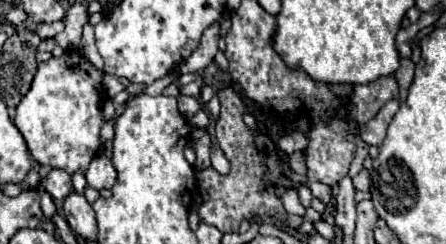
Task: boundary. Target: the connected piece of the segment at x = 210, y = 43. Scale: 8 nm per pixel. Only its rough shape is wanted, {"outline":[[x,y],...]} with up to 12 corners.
{"outline":[[220,23],[204,31],[198,49],[182,61],[180,73],[208,67],[218,53]]}

